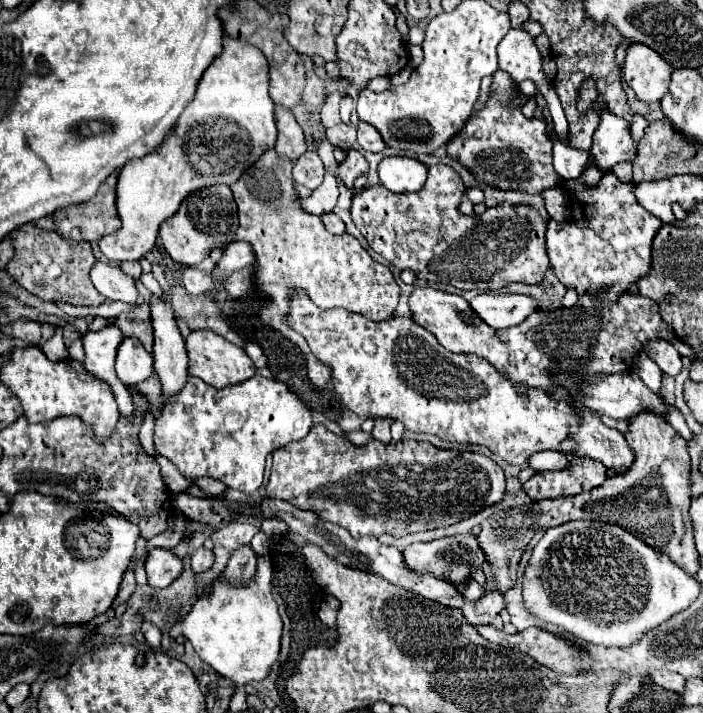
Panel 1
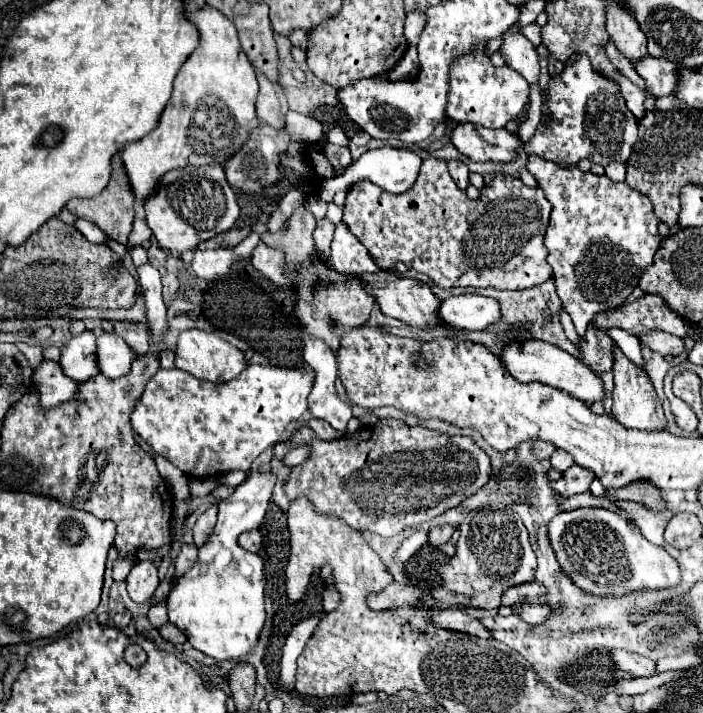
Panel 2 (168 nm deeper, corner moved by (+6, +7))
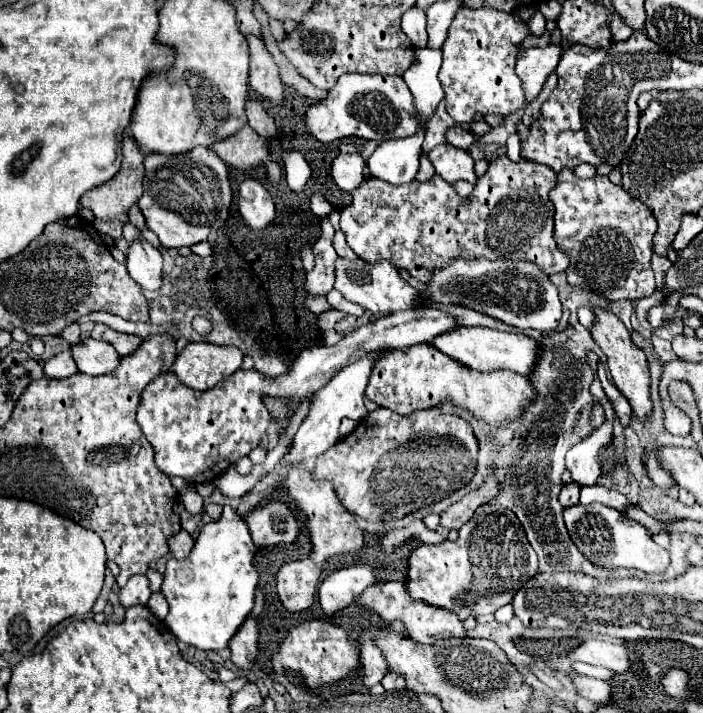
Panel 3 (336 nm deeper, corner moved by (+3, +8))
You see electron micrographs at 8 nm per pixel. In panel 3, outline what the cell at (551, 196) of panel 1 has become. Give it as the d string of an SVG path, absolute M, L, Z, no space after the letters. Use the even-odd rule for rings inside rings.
M513 134L513 136L509 136L509 140L507 140L507 156L513 160L513 162L521 162L523 158L521 158L521 146L519 146L519 136L517 134Z

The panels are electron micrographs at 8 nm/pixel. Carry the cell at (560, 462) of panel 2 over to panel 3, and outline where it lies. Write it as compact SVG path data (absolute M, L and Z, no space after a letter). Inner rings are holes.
M599 378L593 380L591 384L591 394L603 404L605 408L605 424L601 424L597 430L593 430L591 436L587 436L585 440L581 440L579 444L575 444L565 458L567 470L571 472L571 478L575 482L579 482L581 486L589 486L595 484L597 478L601 476L601 466L599 466L599 448L603 444L607 444L613 438L613 424L615 424L615 410L609 402L609 398L605 396Z

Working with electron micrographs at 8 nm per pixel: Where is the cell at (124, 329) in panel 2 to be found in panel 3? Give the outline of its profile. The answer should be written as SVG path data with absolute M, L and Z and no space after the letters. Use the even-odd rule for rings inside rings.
M99 324L93 328L91 336L93 336L93 338L103 338L103 340L111 342L111 344L115 346L115 350L119 352L119 356L127 356L127 354L135 352L135 350L141 346L141 342L143 342L143 338L139 338L139 336L115 332L115 330L111 330L111 328L103 328L103 330L99 332Z

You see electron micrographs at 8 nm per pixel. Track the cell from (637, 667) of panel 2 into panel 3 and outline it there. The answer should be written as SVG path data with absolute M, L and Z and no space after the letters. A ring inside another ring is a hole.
M585 640L581 646L575 648L575 652L571 652L569 658L581 660L587 664L595 664L595 666L603 666L603 668L615 670L619 674L623 674L631 668L631 658L627 654L627 648L623 644L615 644L615 642Z

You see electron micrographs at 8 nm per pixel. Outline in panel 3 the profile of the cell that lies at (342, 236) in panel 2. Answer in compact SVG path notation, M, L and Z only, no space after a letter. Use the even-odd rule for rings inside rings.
M337 232L337 234L335 234L335 238L333 238L333 248L335 248L335 252L337 252L341 258L345 258L345 260L357 260L357 258L359 258L353 250L349 250L343 232Z

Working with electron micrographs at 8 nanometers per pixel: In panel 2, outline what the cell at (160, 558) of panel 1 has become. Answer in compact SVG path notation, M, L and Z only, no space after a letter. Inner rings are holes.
M138 561L130 569L126 583L128 583L128 595L132 597L132 601L146 603L154 595L156 587L160 583L158 569L154 567L152 561Z

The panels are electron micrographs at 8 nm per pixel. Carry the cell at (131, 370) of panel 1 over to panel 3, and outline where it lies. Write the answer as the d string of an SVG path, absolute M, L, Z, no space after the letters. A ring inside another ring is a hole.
M83 340L75 346L71 346L75 362L79 364L79 372L89 376L101 376L109 374L119 366L121 356L107 340Z

